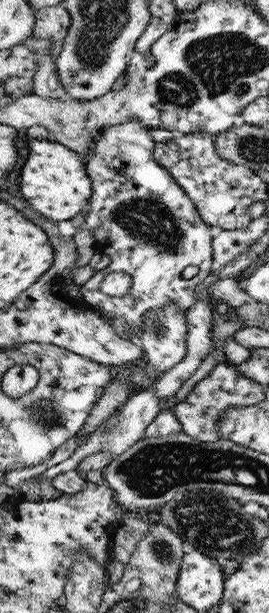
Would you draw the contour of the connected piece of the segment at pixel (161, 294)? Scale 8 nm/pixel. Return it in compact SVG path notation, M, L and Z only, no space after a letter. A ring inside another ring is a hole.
M130 121L124 125L114 125L104 129L104 133L94 143L93 154L87 167L90 178L94 181L94 195L91 211L86 221L94 231L97 243L104 245L104 252L110 257L111 263L105 270L98 271L83 285L83 300L87 307L100 307L108 317L126 318L135 329L145 326L147 313L178 302L182 309L188 310L197 303L196 289L212 271L213 238L211 226L201 217L200 211L182 185L165 166L158 162L156 151L158 142L150 127L142 121ZM188 265L198 267L198 273L191 279L182 276L182 270ZM125 271L133 277L130 293L124 297L108 296L102 291L104 280L112 273Z

